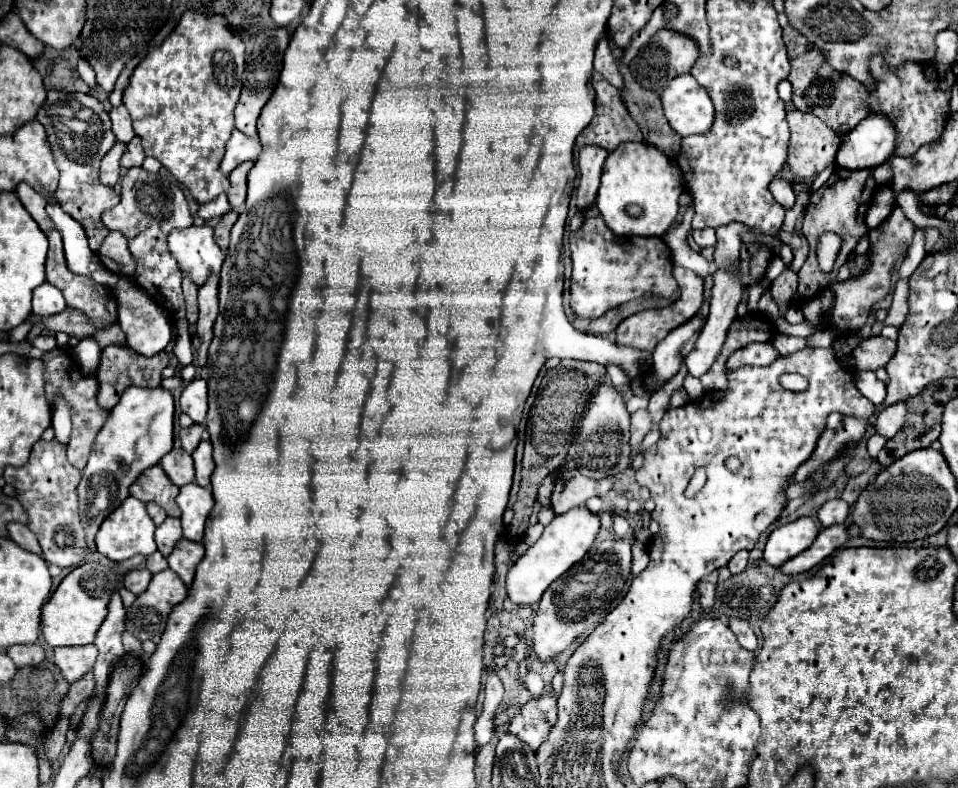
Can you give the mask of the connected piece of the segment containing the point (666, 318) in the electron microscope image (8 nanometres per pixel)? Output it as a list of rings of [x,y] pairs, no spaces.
[[[674,266],[673,275],[676,279],[680,289],[682,289],[682,297],[672,303],[670,307],[664,307],[664,309],[648,309],[648,311],[640,311],[640,313],[634,313],[632,317],[624,319],[618,329],[616,329],[616,343],[620,345],[632,345],[632,347],[638,347],[642,351],[654,351],[654,347],[676,327],[680,327],[682,323],[690,321],[700,305],[702,305],[702,277],[696,275],[694,271],[690,269],[684,269],[684,267]]]

